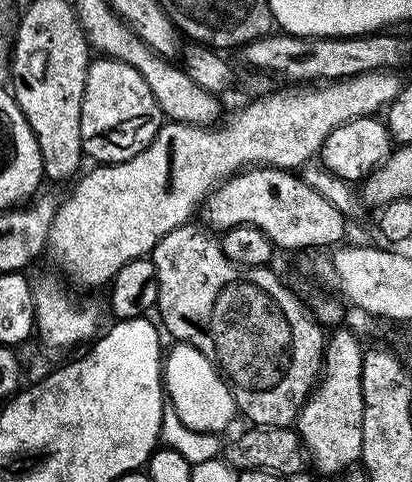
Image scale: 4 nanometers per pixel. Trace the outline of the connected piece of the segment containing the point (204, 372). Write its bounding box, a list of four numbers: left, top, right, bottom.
[163,342,235,432]

